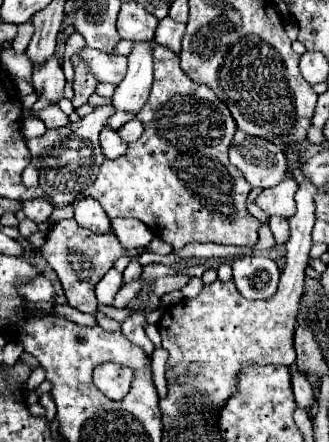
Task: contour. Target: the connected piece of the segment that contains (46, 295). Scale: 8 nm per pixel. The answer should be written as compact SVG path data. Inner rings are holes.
M36 277L36 281L28 281L28 285L24 285L24 289L20 289L20 295L26 299L26 301L52 301L54 297L54 289L52 289L52 283L46 279L46 277Z

